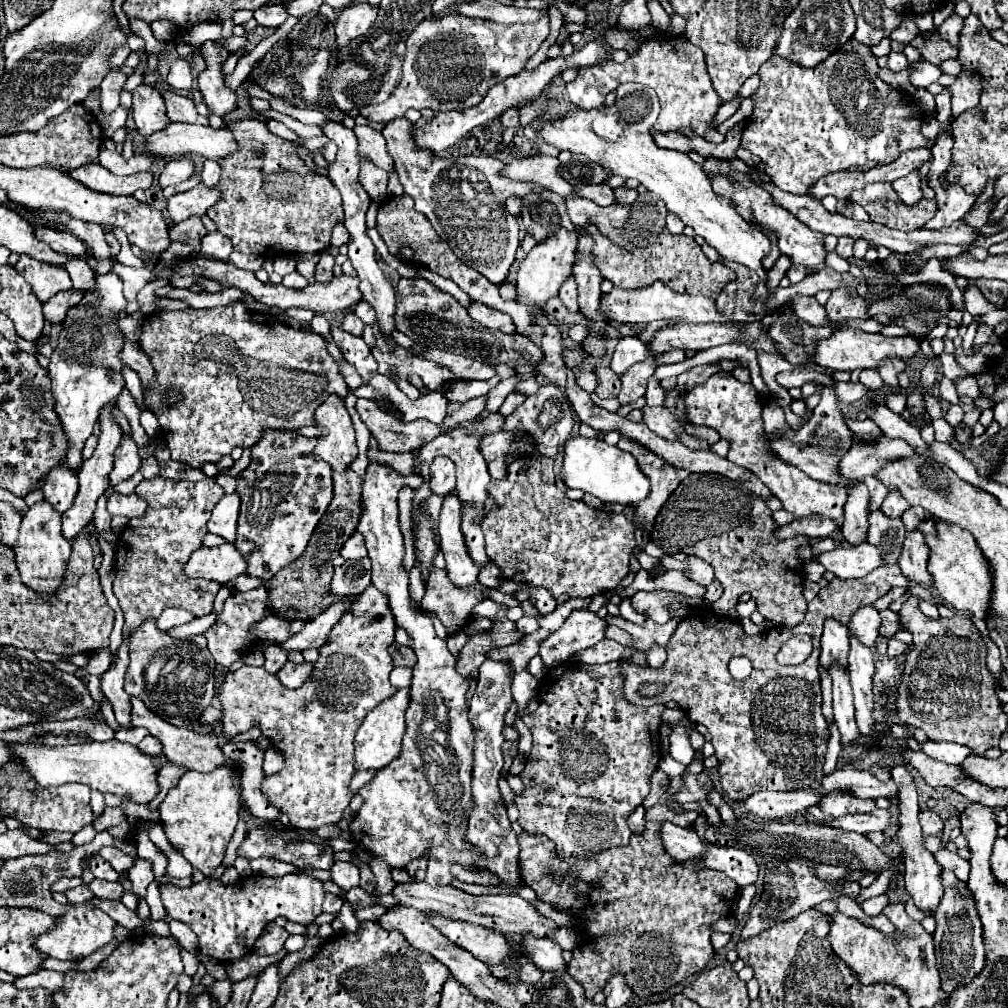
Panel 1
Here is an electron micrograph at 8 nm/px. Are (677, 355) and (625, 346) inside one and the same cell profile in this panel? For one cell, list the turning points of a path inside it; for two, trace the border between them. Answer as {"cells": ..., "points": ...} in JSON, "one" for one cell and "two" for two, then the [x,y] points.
{"cells":"two","points":[[620,377],[626,374],[626,371],[632,365],[645,360],[647,345]]}

